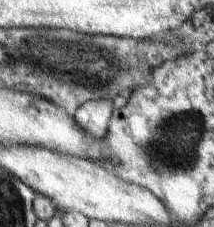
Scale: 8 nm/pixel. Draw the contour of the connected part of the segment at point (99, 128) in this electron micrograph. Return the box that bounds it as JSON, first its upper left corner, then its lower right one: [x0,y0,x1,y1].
[74,99,113,138]

